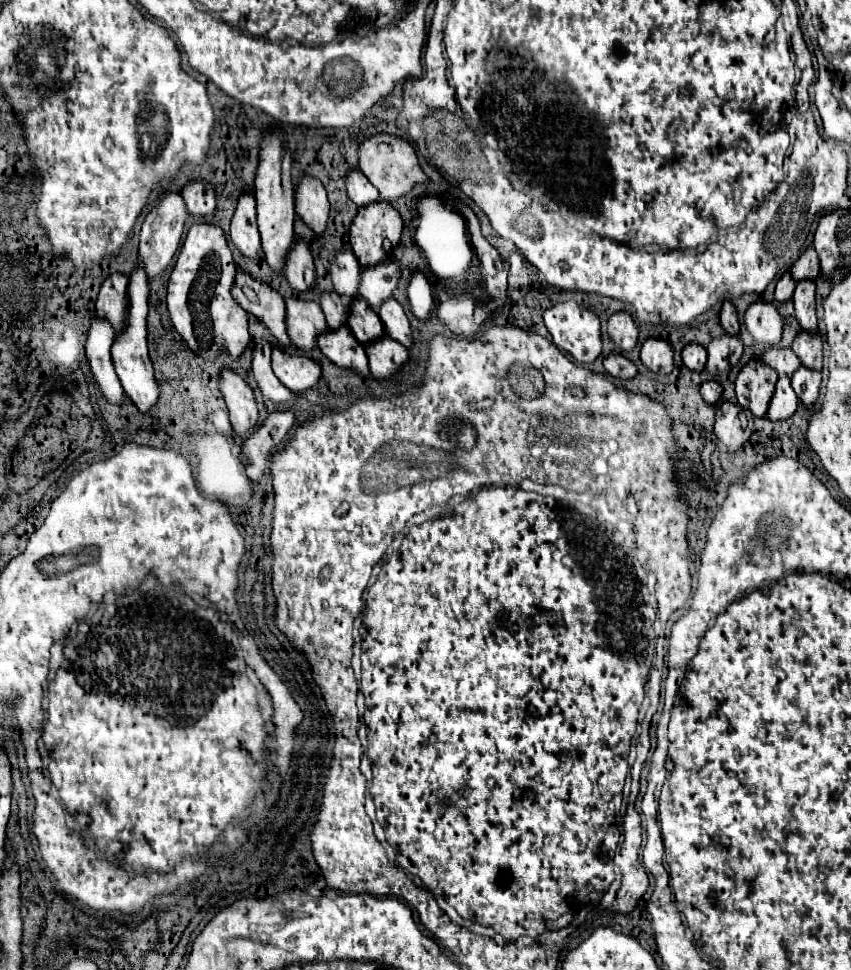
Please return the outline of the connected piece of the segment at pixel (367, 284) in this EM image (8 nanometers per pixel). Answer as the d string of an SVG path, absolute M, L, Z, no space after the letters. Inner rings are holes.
M383 260L383 264L375 264L369 268L361 268L361 282L359 282L359 296L369 302L371 308L379 308L383 296L391 294L395 290L395 282L399 280L399 264ZM393 282L393 290L389 290Z

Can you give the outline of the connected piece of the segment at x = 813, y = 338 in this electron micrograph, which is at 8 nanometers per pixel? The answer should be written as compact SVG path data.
M801 330L795 336L791 348L793 348L793 352L797 352L797 356L801 356L803 366L813 368L813 370L821 370L821 362L823 362L823 342L821 342L819 330L815 330L815 332Z

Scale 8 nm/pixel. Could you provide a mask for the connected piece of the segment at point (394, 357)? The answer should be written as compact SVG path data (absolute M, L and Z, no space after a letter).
M387 334L373 344L365 344L365 352L369 360L369 370L375 378L391 376L393 372L397 372L399 366L407 362L407 348Z

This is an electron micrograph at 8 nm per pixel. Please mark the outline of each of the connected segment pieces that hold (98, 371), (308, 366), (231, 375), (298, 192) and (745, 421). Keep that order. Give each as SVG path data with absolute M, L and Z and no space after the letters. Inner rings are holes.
M99 316L93 318L85 350L87 350L87 360L91 364L91 372L99 386L103 388L103 394L109 398L109 402L121 402L123 388L119 384L119 378L115 374L115 366L111 360L111 344L115 340L115 330L111 324Z
M273 348L271 364L277 378L295 394L297 392L301 394L303 390L315 386L321 376L321 366L317 360L307 356L287 354L281 348Z
M227 366L219 372L219 388L229 408L235 434L247 438L247 434L253 432L257 426L257 400L253 390L243 376L239 376Z
M307 174L295 184L295 212L317 234L325 230L329 218L329 200L325 186Z
M729 400L719 402L715 414L715 434L729 452L739 450L749 440L751 424L751 412L743 410L739 404L733 404Z

